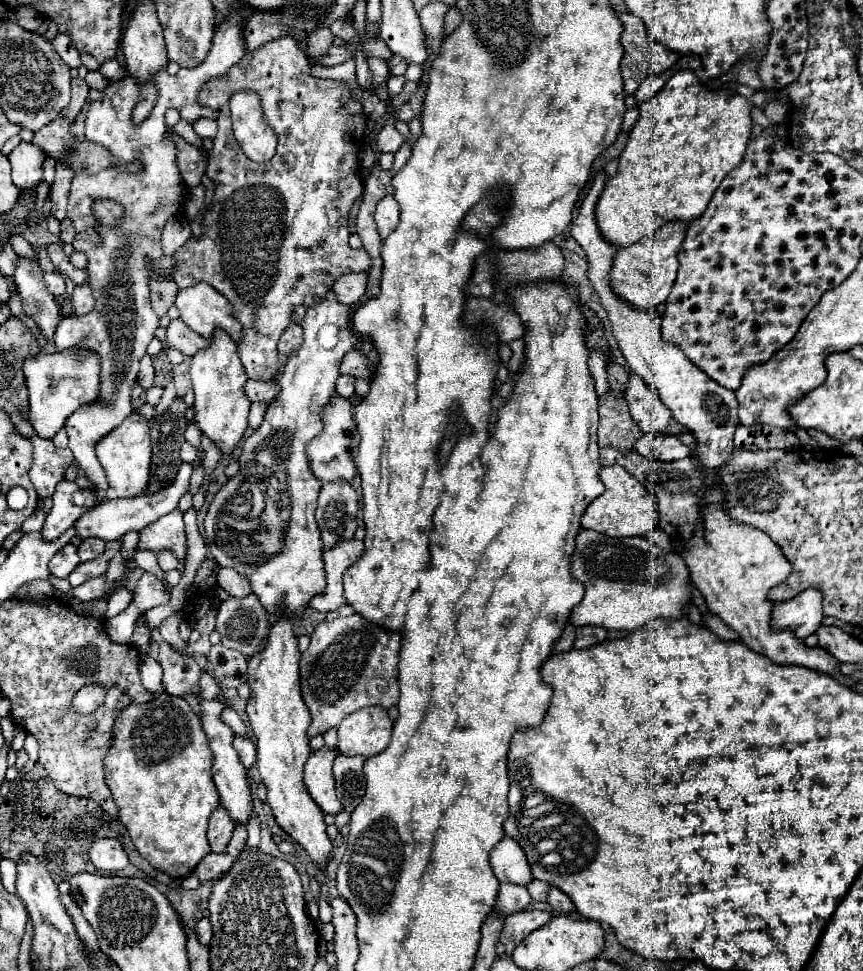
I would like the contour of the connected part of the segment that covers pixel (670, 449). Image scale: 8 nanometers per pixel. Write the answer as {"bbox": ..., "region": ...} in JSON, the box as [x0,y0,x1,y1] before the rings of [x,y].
{"bbox":[635,434,691,462],"region":[[[643,434],[635,442],[635,450],[649,460],[661,460],[661,462],[681,460],[691,453],[687,446],[679,442],[677,436],[665,436],[665,434]]]}

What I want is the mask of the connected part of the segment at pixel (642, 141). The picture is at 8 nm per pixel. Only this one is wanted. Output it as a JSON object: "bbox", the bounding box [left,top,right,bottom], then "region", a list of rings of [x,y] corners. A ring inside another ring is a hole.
{"bbox":[595,70,769,248],"region":[[[683,70],[671,76],[661,92],[639,106],[641,116],[635,128],[629,132],[627,146],[619,156],[619,170],[613,178],[607,180],[597,200],[595,218],[601,236],[613,246],[623,248],[635,244],[641,238],[655,236],[655,232],[667,222],[689,224],[699,218],[719,188],[721,180],[743,160],[753,128],[752,107],[760,105],[765,108],[768,102],[769,95],[763,90],[756,92],[756,100],[739,96],[733,90],[707,90],[699,84],[697,76],[691,70]]]}

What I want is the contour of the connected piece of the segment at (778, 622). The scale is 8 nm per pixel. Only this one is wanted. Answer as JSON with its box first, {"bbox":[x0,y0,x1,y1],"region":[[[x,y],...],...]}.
{"bbox":[771,588,821,640],"region":[[[807,588],[787,602],[775,602],[771,614],[771,628],[775,632],[789,628],[799,640],[815,634],[821,622],[821,592],[817,588]]]}

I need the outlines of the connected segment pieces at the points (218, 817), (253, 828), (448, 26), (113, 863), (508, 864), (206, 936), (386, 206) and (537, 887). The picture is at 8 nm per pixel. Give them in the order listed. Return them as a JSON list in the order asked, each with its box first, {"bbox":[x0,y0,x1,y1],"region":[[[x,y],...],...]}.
[{"bbox":[207,808,235,854],"region":[[[217,808],[211,814],[209,832],[207,832],[207,840],[209,840],[211,852],[215,852],[215,854],[225,852],[233,830],[235,830],[235,824],[231,824],[231,820],[227,820],[227,812],[223,812],[223,808]]]},{"bbox":[247,814,259,848],"region":[[[257,814],[251,816],[251,820],[247,824],[247,832],[249,832],[247,844],[249,844],[249,848],[255,848],[259,844],[259,820],[257,820]]]},{"bbox":[443,8,461,36],"region":[[[451,8],[449,12],[447,12],[447,16],[445,16],[445,24],[443,24],[443,30],[445,30],[445,36],[449,36],[457,26],[459,26],[459,20],[461,20],[461,16],[459,16],[459,10],[457,8]]]},{"bbox":[89,840,129,872],"region":[[[95,840],[89,848],[89,858],[97,870],[117,872],[129,864],[129,858],[123,846],[117,840]]]},{"bbox":[489,836,533,884],"region":[[[503,836],[503,840],[491,850],[489,860],[499,882],[529,884],[533,880],[531,870],[527,868],[527,858],[523,856],[521,846],[511,836]]]},{"bbox":[195,918,213,944],"region":[[[201,918],[197,924],[195,924],[195,932],[197,932],[197,938],[201,944],[209,944],[211,942],[211,936],[213,936],[213,930],[211,930],[211,922],[207,918]]]},{"bbox":[375,196,399,240],"region":[[[385,196],[377,204],[375,222],[377,222],[377,228],[379,228],[381,240],[385,240],[389,236],[389,232],[395,230],[395,226],[399,224],[399,204],[395,204],[393,196]]]},{"bbox":[527,880,549,902],"region":[[[533,880],[533,882],[527,886],[527,890],[529,890],[529,894],[531,894],[531,898],[533,898],[533,900],[543,902],[543,900],[547,900],[549,884],[543,884],[543,882],[539,882],[539,880]]]}]

